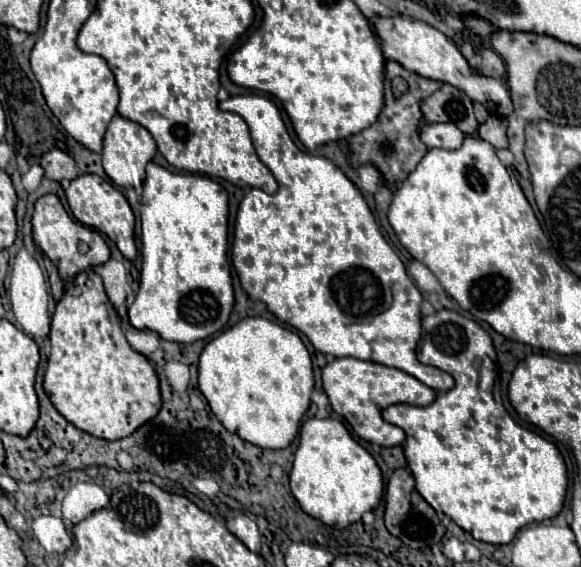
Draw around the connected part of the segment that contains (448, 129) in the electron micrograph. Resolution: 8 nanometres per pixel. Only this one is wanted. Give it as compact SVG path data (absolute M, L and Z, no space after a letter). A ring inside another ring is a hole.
M446 122L446 124L426 124L420 130L420 140L428 148L456 150L458 146L462 146L464 134L452 122Z

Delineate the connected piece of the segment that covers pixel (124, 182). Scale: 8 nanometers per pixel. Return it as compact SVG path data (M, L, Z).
M114 116L108 124L108 130L104 134L104 150L102 150L102 164L108 174L108 178L120 186L120 188L138 188L144 182L144 168L146 164L154 158L156 154L156 142L150 136L150 132L136 124L130 122L122 116Z

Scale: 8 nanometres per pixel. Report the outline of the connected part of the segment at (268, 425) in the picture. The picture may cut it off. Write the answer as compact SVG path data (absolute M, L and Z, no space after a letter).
M260 316L244 318L214 336L204 346L198 362L198 388L208 400L214 416L228 432L238 434L242 440L258 448L288 448L294 436L298 434L304 412L310 406L310 394L314 390L312 360L300 336L292 330L286 330L280 324Z

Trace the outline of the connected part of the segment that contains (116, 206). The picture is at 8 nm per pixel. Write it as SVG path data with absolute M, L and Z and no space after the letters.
M82 174L82 176L74 178L74 180L70 180L64 194L66 194L68 206L70 206L72 214L74 214L74 218L78 218L82 224L106 234L118 246L118 250L124 254L124 258L128 258L128 260L136 258L134 214L130 210L128 200L122 196L122 192L114 184L100 178L98 174Z

